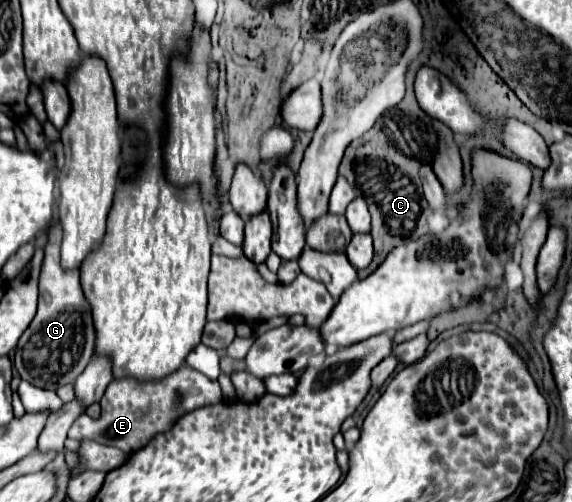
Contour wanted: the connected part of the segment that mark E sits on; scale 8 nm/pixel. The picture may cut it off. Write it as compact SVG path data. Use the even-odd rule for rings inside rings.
M186 365L184 369L180 369L180 373L172 373L168 381L156 381L156 385L146 385L144 389L132 385L132 381L110 381L106 389L106 399L100 401L102 405L100 419L90 419L84 413L70 427L68 437L74 441L80 441L80 437L88 437L102 445L118 447L124 453L134 453L144 445L148 445L152 437L160 433L168 433L182 415L198 407L216 405L220 401L222 401L222 393L218 381L212 381L202 373L188 369Z

